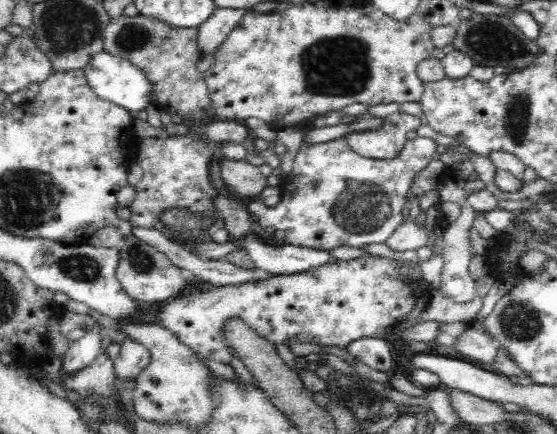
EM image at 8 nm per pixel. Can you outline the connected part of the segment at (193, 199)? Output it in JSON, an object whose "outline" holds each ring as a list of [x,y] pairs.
{"outline":[[[213,120],[209,124],[191,127],[195,134],[205,134],[209,140],[199,140],[185,136],[169,136],[169,138],[144,138],[136,144],[137,164],[143,168],[143,179],[136,185],[136,196],[128,206],[131,211],[131,226],[143,226],[163,231],[165,227],[159,221],[159,214],[171,208],[186,208],[193,214],[211,216],[218,212],[211,201],[217,196],[217,190],[209,181],[207,165],[222,142],[245,144],[250,135],[246,126],[239,121],[221,122]]]}

